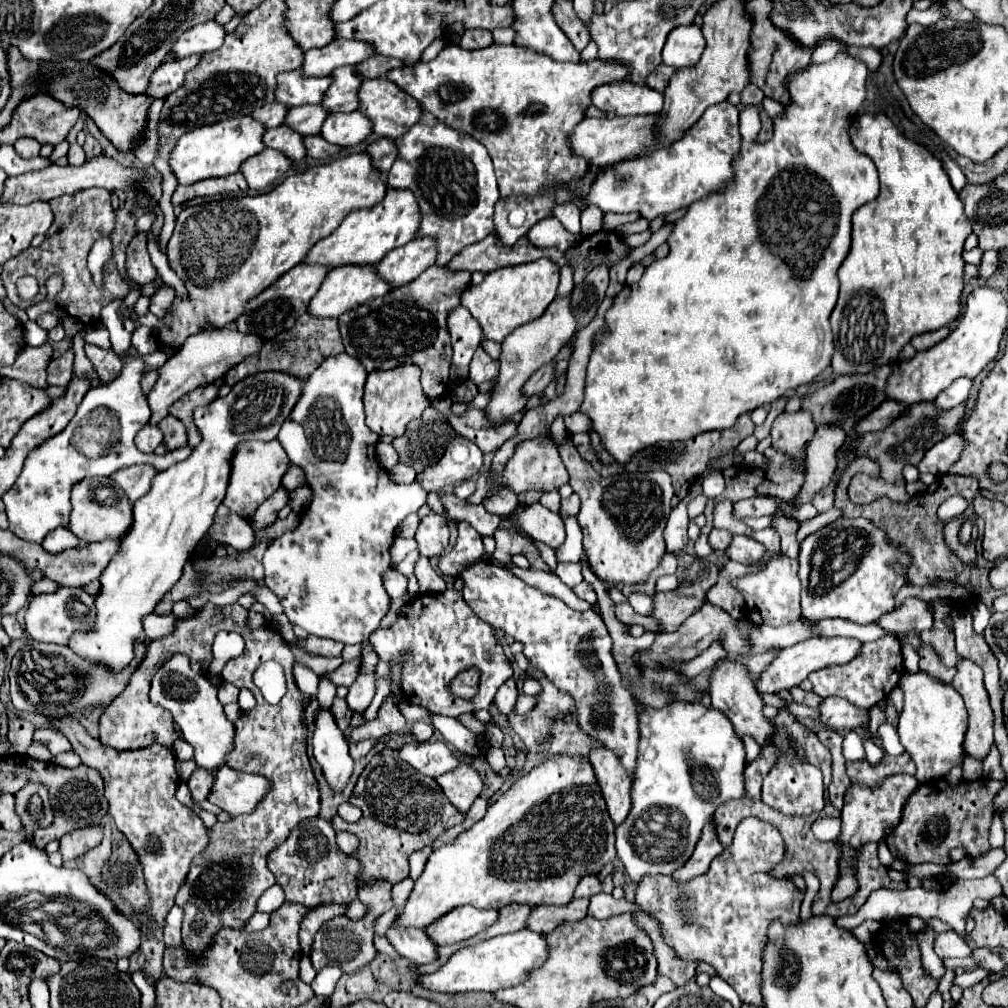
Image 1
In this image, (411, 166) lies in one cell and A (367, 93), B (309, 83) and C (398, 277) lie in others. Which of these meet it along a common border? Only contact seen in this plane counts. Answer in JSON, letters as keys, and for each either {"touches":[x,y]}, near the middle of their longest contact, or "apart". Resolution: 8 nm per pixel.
{"A":{"touches":[410,128]},"B":"apart","C":{"touches":[436,244]}}

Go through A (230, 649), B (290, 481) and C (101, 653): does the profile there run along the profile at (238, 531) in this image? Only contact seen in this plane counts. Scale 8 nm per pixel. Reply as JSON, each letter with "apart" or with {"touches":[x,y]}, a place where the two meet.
{"A":"apart","B":"apart","C":{"touches":[213,519]}}

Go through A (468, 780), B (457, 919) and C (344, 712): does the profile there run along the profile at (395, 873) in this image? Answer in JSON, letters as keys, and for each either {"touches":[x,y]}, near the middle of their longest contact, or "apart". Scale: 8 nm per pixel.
{"A":{"touches":[448,798]},"B":"apart","C":"apart"}

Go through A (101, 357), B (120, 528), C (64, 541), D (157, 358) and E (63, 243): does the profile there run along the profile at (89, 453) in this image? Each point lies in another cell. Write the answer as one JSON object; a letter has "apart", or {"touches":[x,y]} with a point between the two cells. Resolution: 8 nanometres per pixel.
{"A":{"touches":[115,377]},"B":{"touches":[70,492]},"C":{"touches":[52,530]},"D":{"touches":[143,361]},"E":{"touches":[104,307]}}

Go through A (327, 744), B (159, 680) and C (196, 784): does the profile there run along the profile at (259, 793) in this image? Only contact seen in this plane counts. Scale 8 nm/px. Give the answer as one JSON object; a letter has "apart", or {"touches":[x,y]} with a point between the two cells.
{"A":"apart","B":{"touches":[218,769]},"C":{"touches":[211,789]}}

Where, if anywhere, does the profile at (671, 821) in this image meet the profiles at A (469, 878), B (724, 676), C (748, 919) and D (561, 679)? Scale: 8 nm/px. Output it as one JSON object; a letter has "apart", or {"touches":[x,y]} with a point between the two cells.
{"A":{"touches":[615,844]},"B":{"touches":[728,719]},"C":{"touches":[652,874]},"D":{"touches":[637,746]}}

